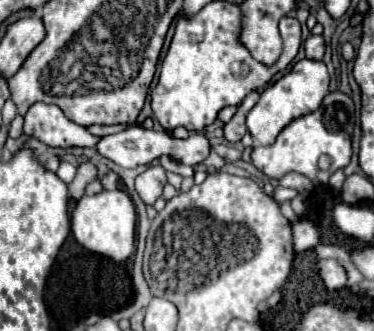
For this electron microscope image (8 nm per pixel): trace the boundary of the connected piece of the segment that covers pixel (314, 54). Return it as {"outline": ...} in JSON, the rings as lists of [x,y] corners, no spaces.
{"outline":[[[310,35],[304,43],[308,59],[322,59],[324,57],[324,39],[322,35]]]}

